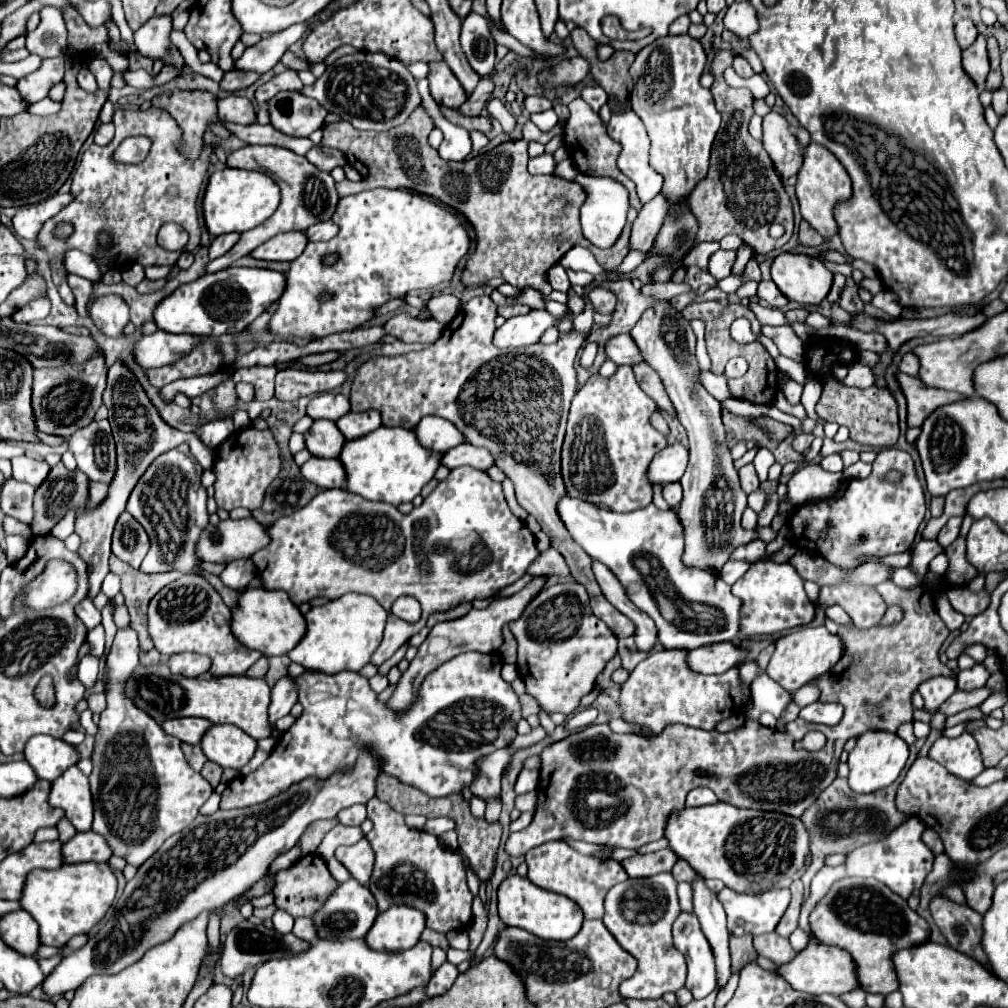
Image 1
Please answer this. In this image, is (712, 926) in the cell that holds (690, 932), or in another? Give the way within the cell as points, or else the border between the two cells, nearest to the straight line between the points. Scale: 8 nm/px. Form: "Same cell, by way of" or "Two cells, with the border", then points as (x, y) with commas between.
Two cells, with the border (693, 913), (695, 913), (696, 919), (699, 919), (701, 930), (703, 930), (703, 934), (707, 937), (708, 943), (711, 944), (716, 967)

